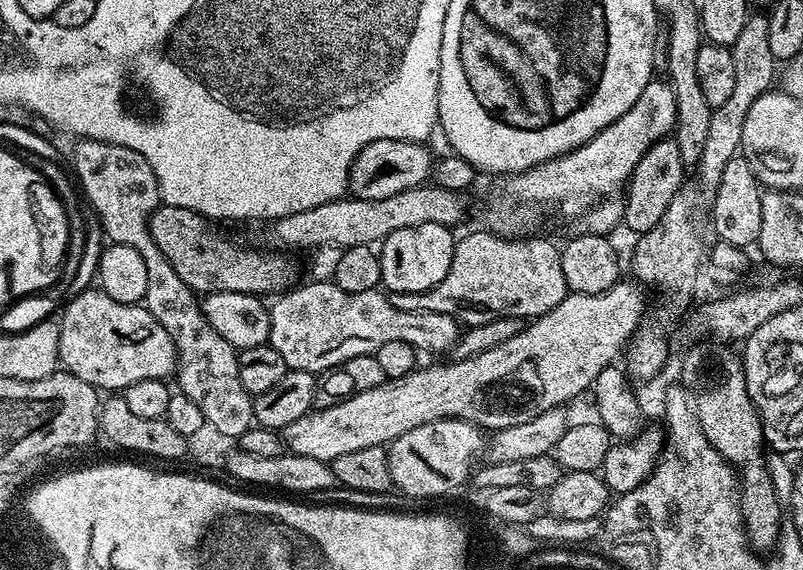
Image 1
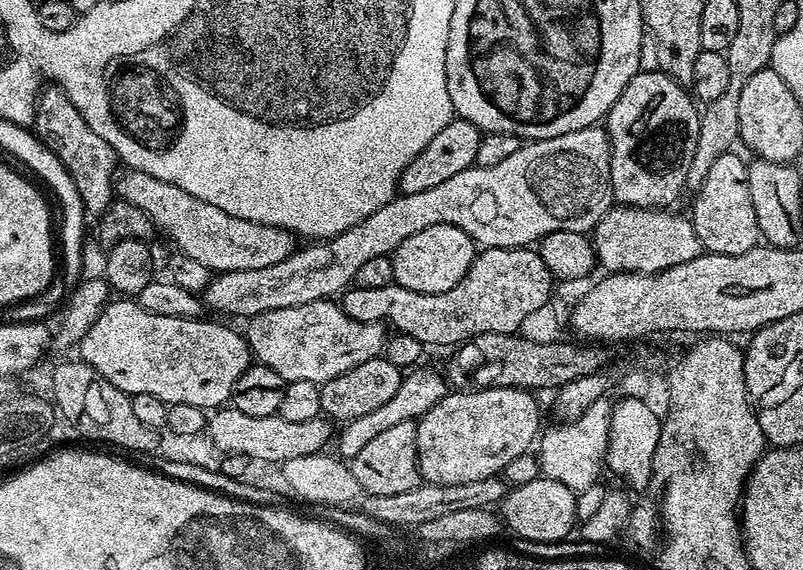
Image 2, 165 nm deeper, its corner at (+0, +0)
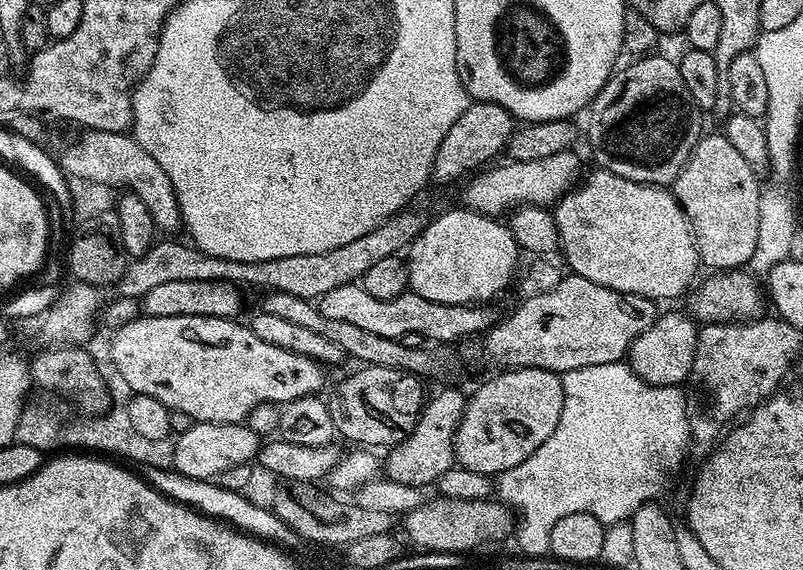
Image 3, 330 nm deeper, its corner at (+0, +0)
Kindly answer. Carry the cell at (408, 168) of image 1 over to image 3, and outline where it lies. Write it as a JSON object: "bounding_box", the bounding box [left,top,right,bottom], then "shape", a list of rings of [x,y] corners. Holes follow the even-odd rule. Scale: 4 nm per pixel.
{"bounding_box":[432,100,514,184],"shape":[[[477,100],[469,103],[462,114],[458,114],[458,122],[450,126],[446,138],[438,146],[432,163],[432,180],[440,184],[452,184],[459,176],[475,173],[483,166],[488,166],[508,147],[508,140],[514,131],[514,118],[502,106],[494,102]]]}

